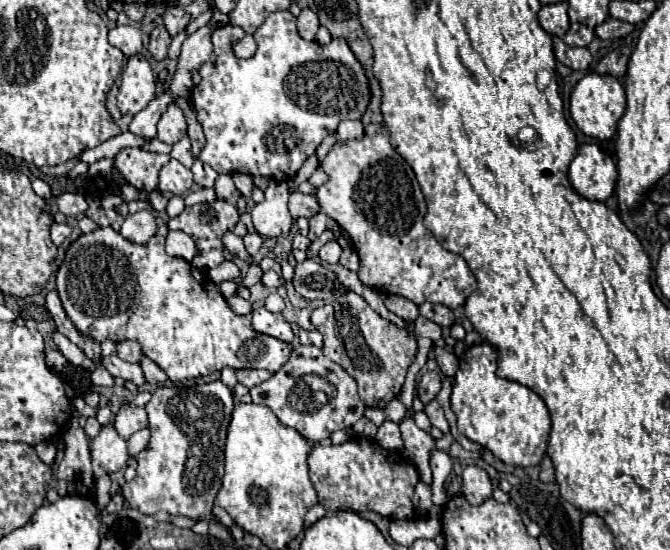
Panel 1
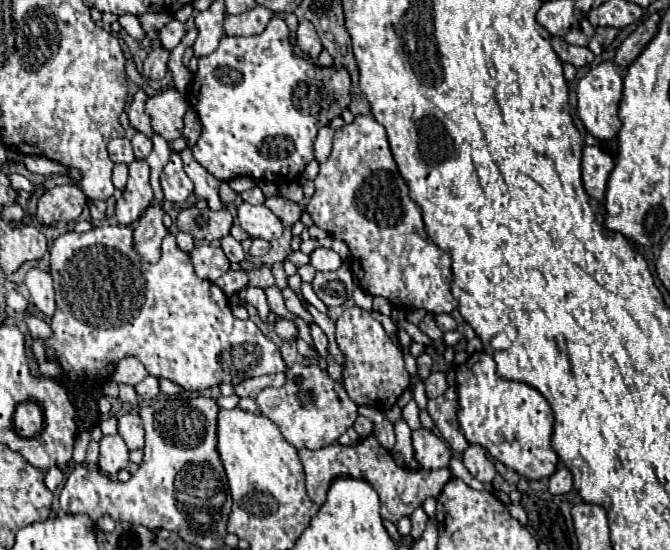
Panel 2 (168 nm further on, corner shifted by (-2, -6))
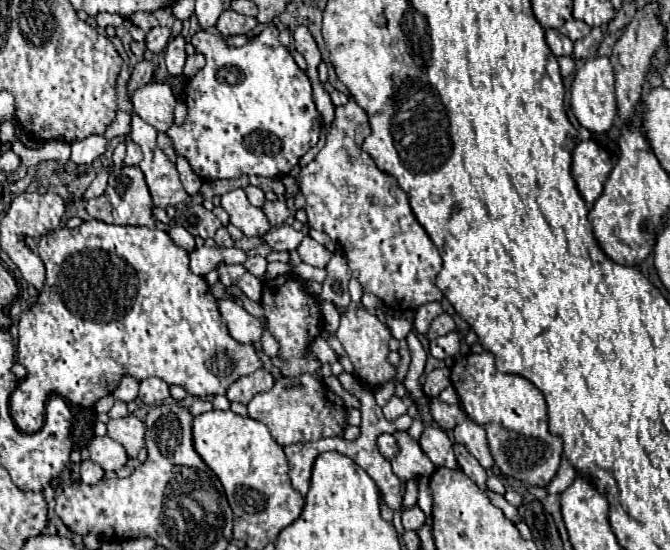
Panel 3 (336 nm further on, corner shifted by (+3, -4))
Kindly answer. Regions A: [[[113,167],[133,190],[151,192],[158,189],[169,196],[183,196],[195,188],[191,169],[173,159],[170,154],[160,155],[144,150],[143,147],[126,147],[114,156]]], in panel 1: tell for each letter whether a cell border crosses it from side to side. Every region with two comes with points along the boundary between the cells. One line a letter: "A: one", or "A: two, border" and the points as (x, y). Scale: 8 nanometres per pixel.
A: two, border (172, 157), (158, 171), (158, 188)

